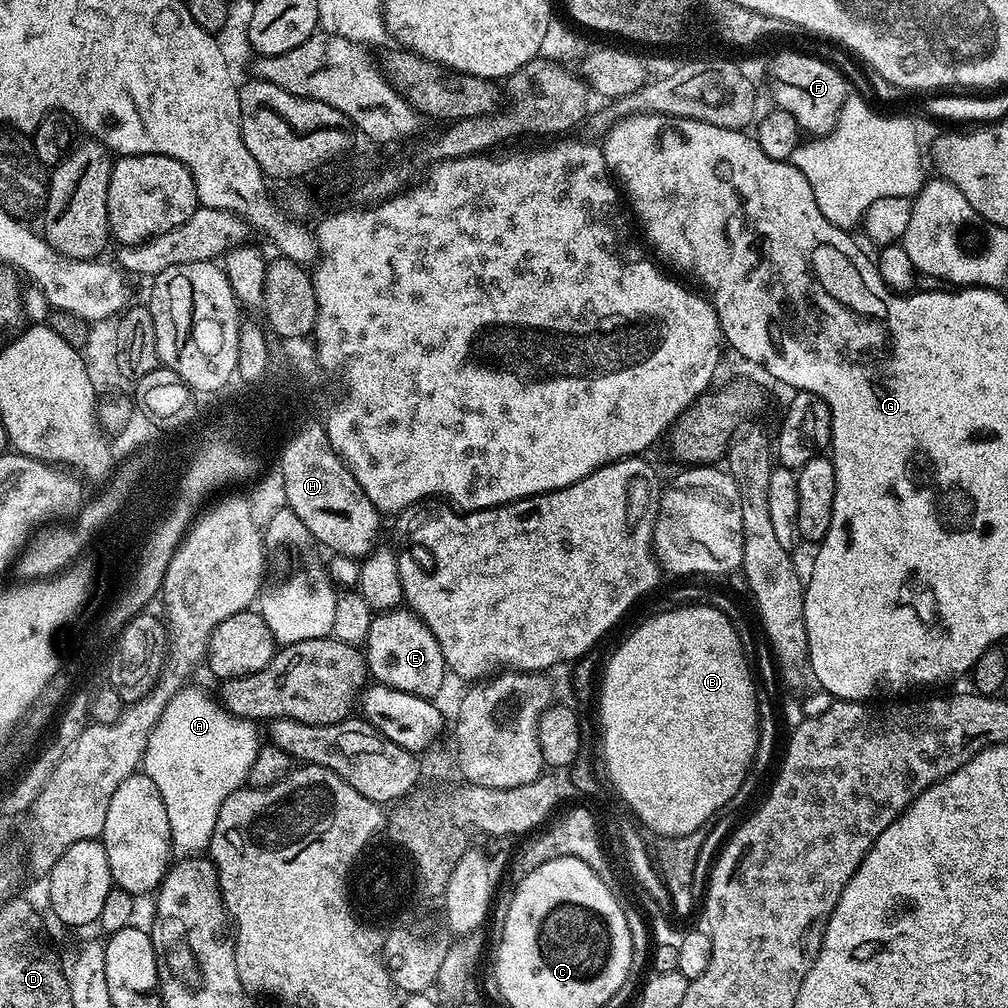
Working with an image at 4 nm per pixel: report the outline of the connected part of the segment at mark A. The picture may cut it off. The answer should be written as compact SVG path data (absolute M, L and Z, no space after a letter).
M185 686L162 710L158 722L148 735L142 757L142 772L158 786L158 794L162 794L162 802L166 806L166 818L170 822L170 838L172 847L180 854L200 854L207 849L210 838L214 834L214 822L218 822L218 810L222 810L222 802L230 798L238 789L245 787L250 766L254 766L254 758L262 743L260 732L253 721L236 716L229 712L214 695L207 696L200 688Z

